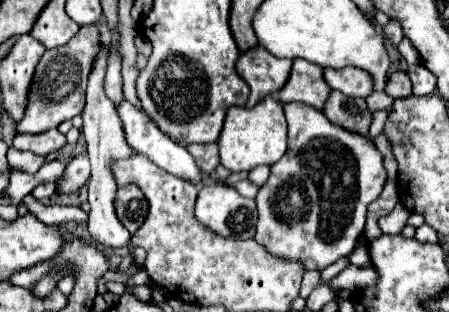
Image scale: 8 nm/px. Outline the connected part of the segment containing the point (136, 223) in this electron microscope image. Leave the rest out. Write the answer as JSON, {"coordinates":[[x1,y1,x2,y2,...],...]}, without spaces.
{"coordinates":[[120,187,116,195,116,213,122,225,134,235,148,215,148,203,138,187]]}

